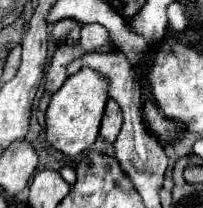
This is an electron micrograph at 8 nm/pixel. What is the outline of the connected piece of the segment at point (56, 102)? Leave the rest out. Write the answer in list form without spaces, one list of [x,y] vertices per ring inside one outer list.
[[[81,69],[77,75],[67,77],[63,87],[51,97],[45,113],[47,143],[61,153],[83,153],[89,149],[99,135],[99,123],[103,119],[107,99],[107,81],[93,69]]]

